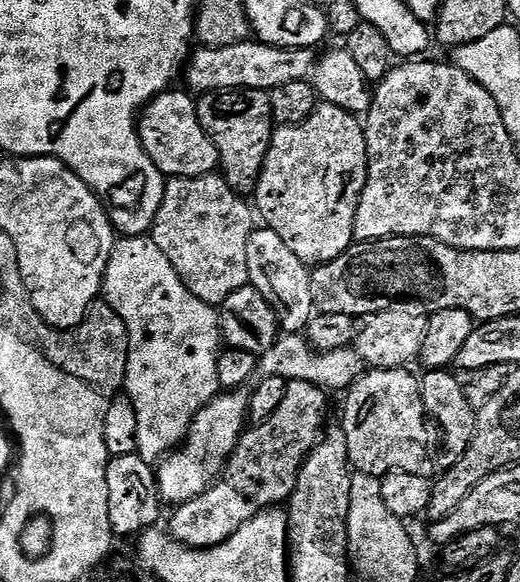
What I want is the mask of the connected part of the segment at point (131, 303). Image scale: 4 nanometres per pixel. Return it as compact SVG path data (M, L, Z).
M123 236L116 241L103 277L101 294L106 305L121 316L127 329L129 352L125 394L137 412L137 453L141 460L155 464L184 441L194 417L220 393L217 380L217 360L221 350L219 315L183 287L173 264L169 264L169 256L165 256L149 236Z

